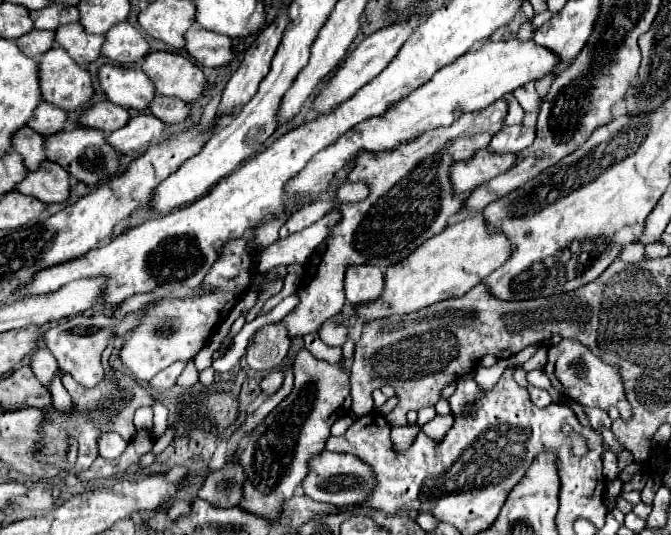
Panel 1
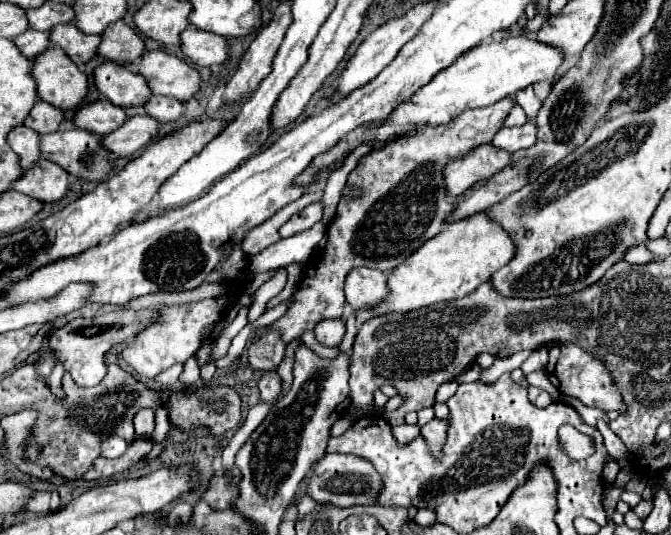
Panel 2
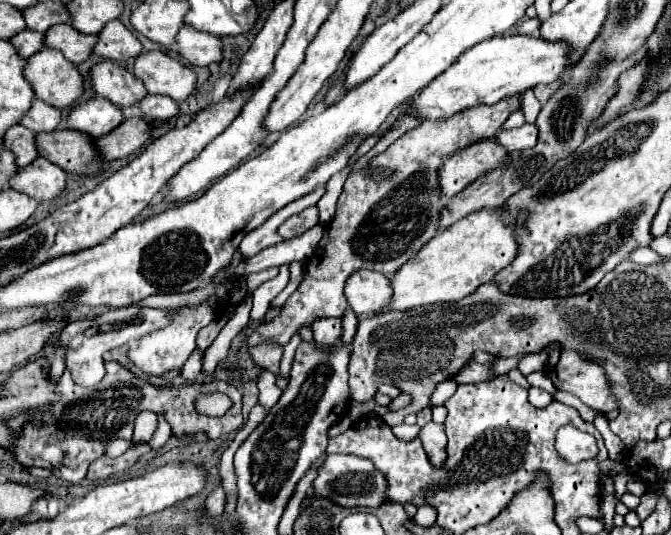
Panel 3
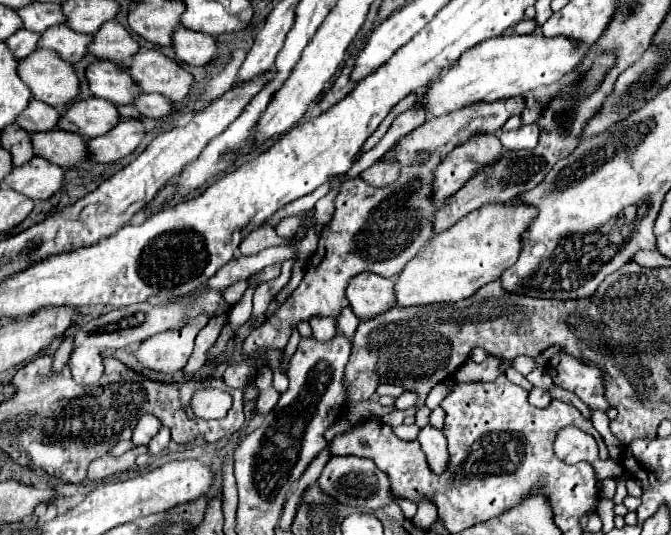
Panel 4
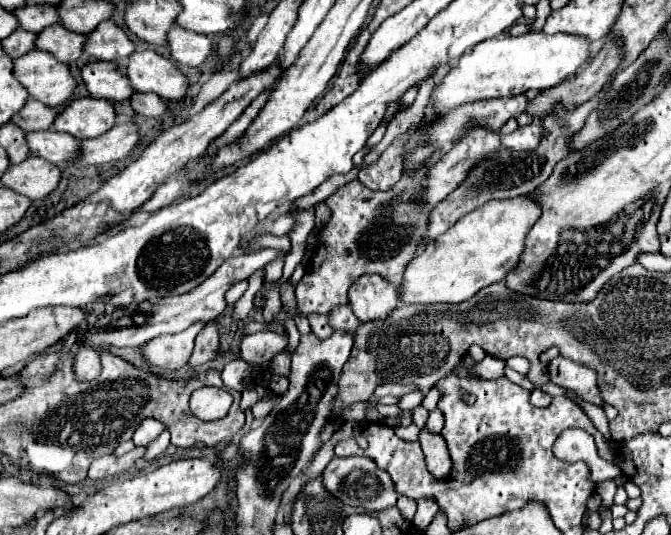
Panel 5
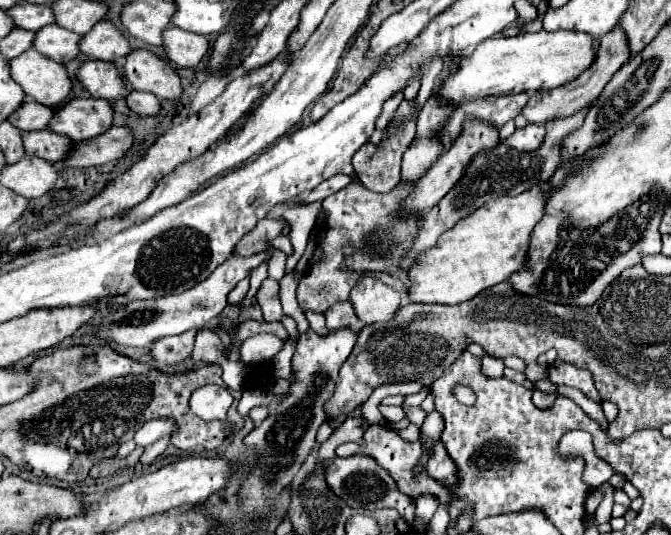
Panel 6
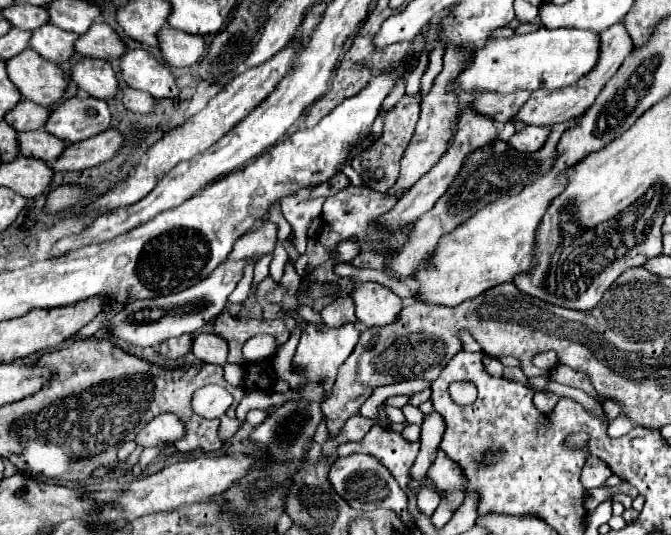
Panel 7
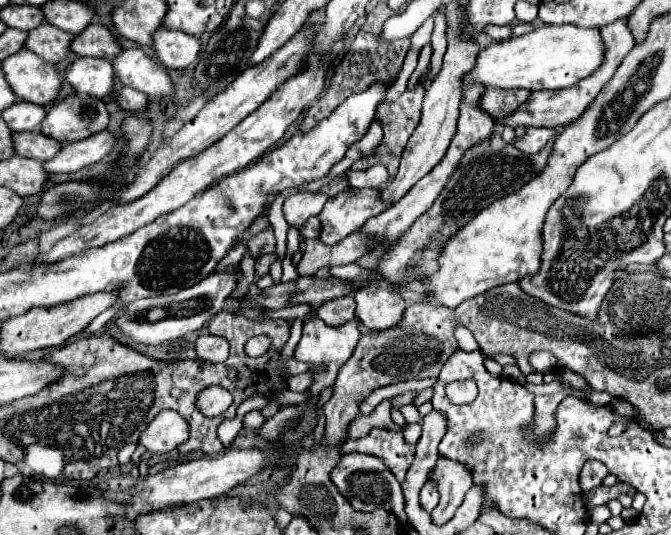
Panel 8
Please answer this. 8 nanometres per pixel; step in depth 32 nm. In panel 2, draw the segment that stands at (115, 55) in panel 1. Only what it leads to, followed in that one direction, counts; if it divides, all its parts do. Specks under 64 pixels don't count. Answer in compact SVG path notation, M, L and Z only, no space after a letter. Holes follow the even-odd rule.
M122 20L110 24L104 30L102 42L98 46L98 56L118 64L132 64L142 56L142 52L144 52L142 38Z

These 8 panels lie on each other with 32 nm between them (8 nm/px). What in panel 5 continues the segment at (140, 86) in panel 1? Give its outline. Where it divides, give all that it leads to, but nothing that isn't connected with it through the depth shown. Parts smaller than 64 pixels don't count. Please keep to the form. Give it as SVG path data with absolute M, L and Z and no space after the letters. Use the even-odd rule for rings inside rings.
M88 62L82 66L82 80L88 88L88 92L94 98L106 98L110 102L128 102L128 96L132 96L132 86L128 84L128 78L118 70L114 62Z

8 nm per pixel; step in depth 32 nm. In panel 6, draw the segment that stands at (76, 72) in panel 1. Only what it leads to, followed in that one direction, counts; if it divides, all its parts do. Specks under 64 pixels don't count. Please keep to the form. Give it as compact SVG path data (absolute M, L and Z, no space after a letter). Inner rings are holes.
M34 48L10 60L10 76L16 84L22 86L28 98L34 102L48 100L40 102L48 106L58 106L72 88L72 80L68 78L66 68L42 56Z

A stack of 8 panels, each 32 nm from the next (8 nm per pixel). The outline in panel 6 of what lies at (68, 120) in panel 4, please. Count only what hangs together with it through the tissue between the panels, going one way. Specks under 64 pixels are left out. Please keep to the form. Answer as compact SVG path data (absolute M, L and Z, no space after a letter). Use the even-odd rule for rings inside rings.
M72 98L58 108L50 120L50 130L68 136L72 142L88 140L112 126L112 108L108 100Z

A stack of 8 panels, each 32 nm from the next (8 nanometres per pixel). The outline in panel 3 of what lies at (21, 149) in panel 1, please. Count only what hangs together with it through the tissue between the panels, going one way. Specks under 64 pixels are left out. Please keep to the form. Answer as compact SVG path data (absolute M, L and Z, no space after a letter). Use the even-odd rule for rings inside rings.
M14 124L8 128L8 132L4 134L4 146L8 150L14 152L16 156L16 164L22 168L22 166L28 166L36 156L36 146L34 146L34 132L30 132L28 128L20 126L20 124Z

